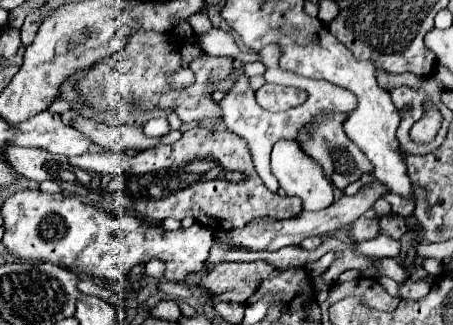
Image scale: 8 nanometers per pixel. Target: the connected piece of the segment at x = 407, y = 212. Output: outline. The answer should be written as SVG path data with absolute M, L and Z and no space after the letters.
M394 193L383 198L392 205L392 213L396 213L400 217L412 217L414 215L414 201L404 199L402 195L394 195Z

